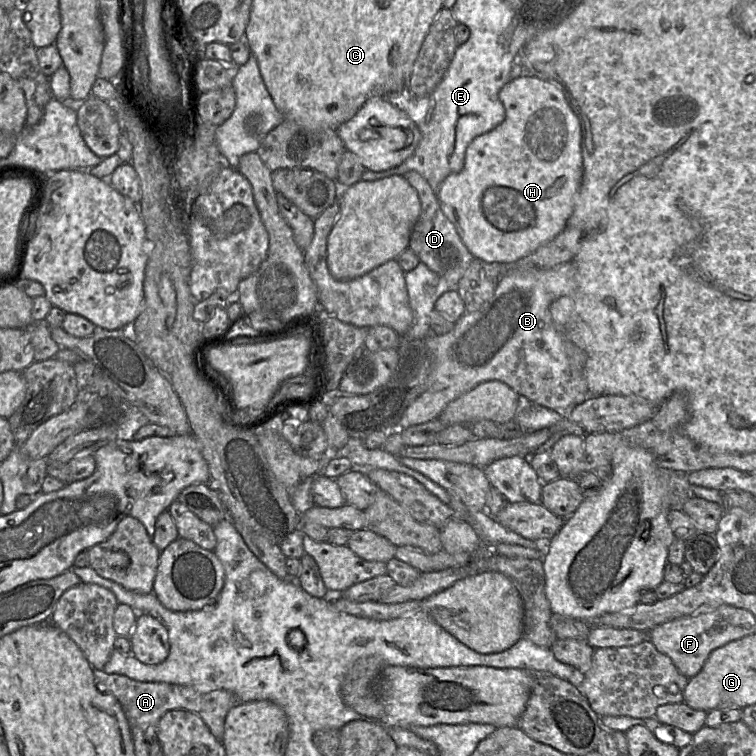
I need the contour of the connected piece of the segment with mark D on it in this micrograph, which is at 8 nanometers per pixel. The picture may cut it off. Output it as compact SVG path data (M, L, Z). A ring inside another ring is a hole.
M414 170L406 172L403 176L416 189L421 203L421 213L411 232L408 248L415 253L420 262L444 277L453 286L453 290L457 290L458 282L474 256L462 242L454 224L443 213L436 193L426 179Z

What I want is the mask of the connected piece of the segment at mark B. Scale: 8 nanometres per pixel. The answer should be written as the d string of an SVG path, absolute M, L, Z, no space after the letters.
M561 263L551 269L516 269L503 274L492 298L479 310L465 313L452 331L444 335L431 334L425 339L431 354L430 374L423 393L406 408L396 429L427 422L438 417L448 403L480 383L499 380L520 397L528 398L559 413L564 413L589 397L586 378L587 353L567 340L555 326L550 305L556 299L571 295L577 288L574 264Z

